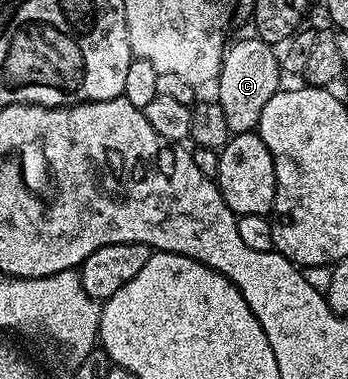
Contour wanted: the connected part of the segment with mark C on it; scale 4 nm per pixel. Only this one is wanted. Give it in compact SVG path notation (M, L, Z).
M251 36L251 38L242 38L239 42L231 41L226 53L223 54L222 70L216 79L216 87L218 86L216 101L218 107L224 112L224 120L228 120L231 135L257 131L260 112L264 112L264 104L268 104L268 100L272 100L272 96L278 93L280 89L278 81L283 81L284 75L280 69L279 55L276 50L274 54L274 50L275 47L263 38Z

